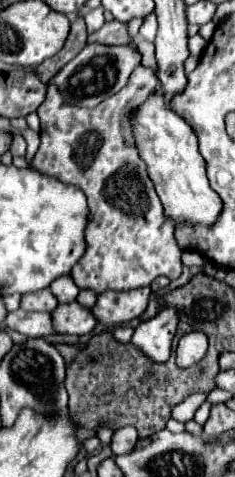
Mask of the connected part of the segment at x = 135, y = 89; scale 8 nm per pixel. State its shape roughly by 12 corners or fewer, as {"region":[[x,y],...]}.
{"region":[[138,65],[94,109],[36,109],[32,165],[88,199],[70,275],[96,295],[182,273],[182,249],[134,147]]}

